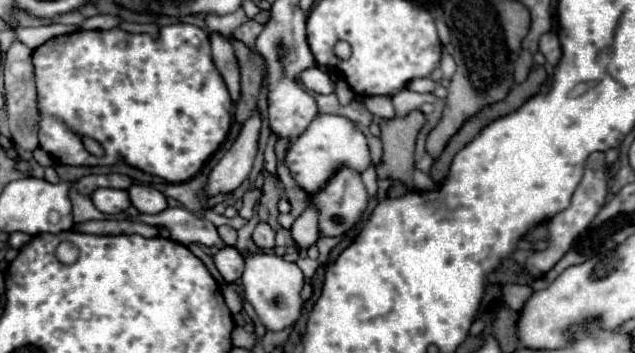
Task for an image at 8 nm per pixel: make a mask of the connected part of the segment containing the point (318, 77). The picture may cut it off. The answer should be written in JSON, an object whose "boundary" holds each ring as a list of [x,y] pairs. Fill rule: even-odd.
{"boundary":[[[310,67],[310,69],[304,69],[300,73],[300,81],[304,83],[304,87],[312,93],[322,93],[322,95],[328,95],[328,93],[334,93],[334,81],[330,79],[328,73],[324,73],[322,69],[318,67]]]}

